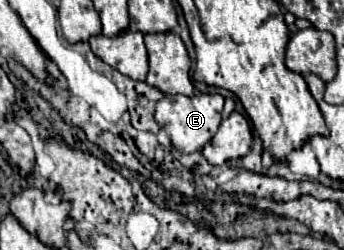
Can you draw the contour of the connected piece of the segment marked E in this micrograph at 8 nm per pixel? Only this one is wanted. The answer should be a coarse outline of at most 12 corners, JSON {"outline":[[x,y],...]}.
{"outline":[[164,96],[156,122],[180,152],[218,130],[224,98]]}

